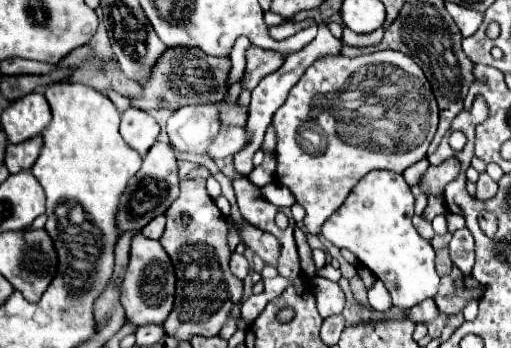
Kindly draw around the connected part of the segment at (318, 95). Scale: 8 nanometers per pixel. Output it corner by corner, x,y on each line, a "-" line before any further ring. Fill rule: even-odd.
382,50
358,58
324,56
318,58
290,90
284,106
274,114
274,126
278,136
274,152
278,162
276,178
306,210
306,230
310,234
320,234
322,224
334,210
342,206
348,192
364,174
378,168
404,172
410,164
426,156
426,150
438,128
438,106
422,68
402,52
-
368,110
380,110
382,116
376,118
374,112

